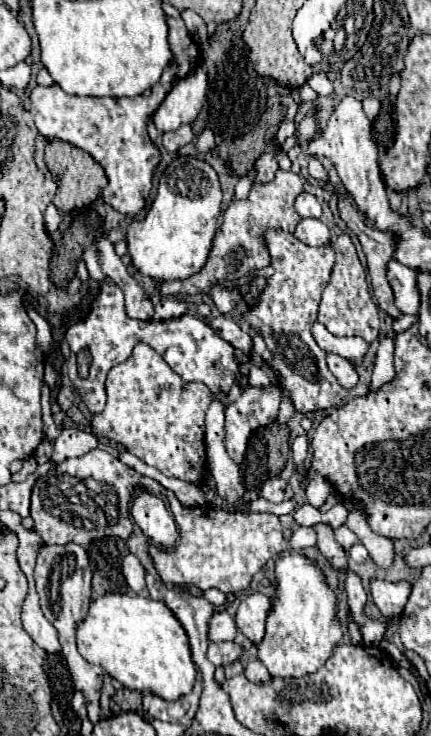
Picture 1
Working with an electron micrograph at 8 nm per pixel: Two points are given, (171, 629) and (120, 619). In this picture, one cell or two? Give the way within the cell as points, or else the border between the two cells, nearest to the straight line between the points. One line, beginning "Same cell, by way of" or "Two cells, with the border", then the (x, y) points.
Same cell, by way of (146, 620)

